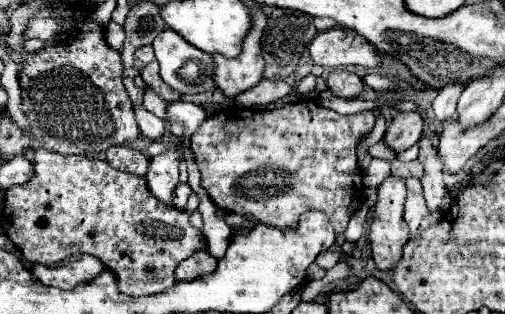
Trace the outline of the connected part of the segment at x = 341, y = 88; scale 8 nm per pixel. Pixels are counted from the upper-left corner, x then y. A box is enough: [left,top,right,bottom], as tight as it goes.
[326,70,364,100]

